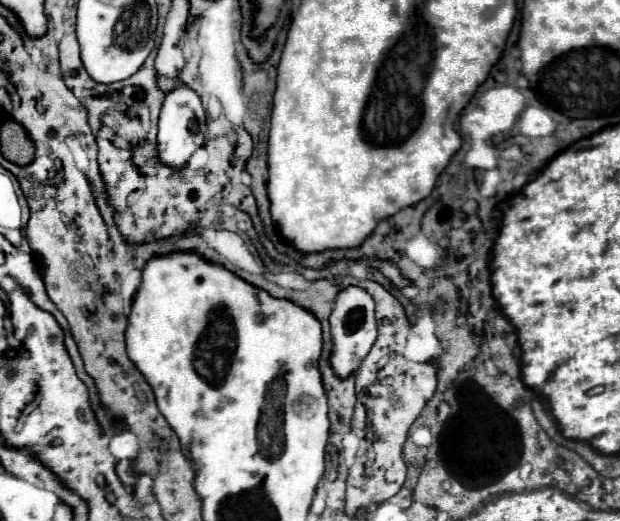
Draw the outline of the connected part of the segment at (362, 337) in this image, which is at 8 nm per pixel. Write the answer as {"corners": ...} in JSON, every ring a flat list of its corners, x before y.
{"corners":[[359,286,343,288,335,300,335,308,329,316,329,322,331,322,333,344,335,344,333,354,331,354,331,366,337,372,337,376,345,378,361,366,363,358,369,354,371,346,377,340,377,320,375,320,373,296]]}

